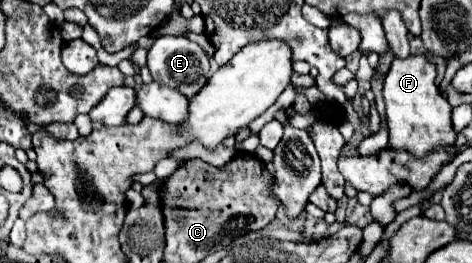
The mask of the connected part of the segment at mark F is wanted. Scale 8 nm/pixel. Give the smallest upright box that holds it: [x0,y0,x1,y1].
[384,56,456,156]

